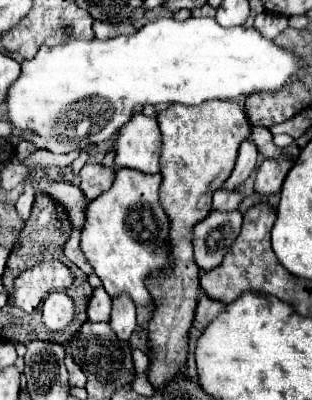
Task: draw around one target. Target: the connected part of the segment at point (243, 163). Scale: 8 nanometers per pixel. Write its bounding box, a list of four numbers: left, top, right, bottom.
[222,140,258,190]

